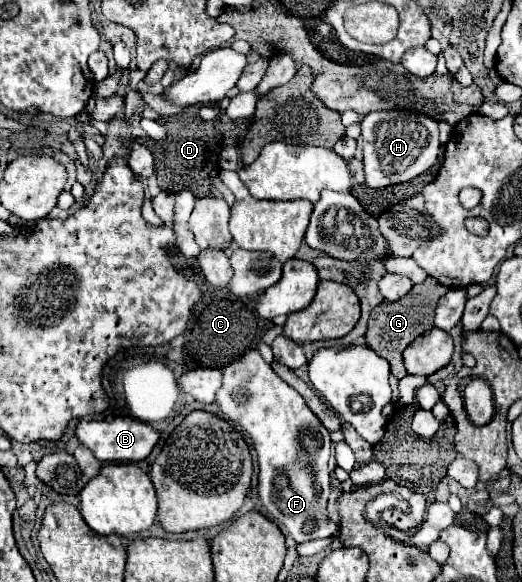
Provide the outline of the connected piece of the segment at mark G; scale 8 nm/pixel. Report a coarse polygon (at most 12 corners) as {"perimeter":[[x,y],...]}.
{"perimeter":[[434,277],[372,309],[366,343],[406,377],[402,351],[434,327]]}

